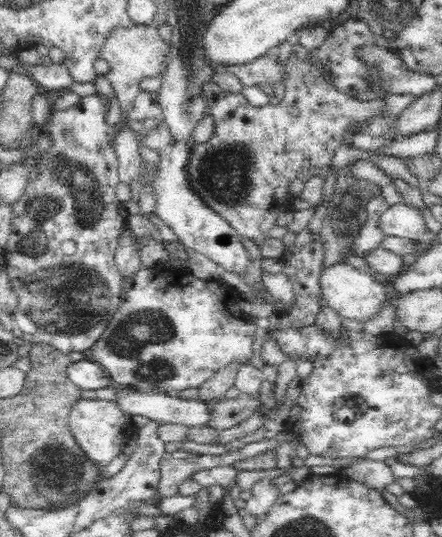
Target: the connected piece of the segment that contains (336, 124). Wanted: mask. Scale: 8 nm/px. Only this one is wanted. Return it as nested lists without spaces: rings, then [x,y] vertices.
[[[292,53],[287,60],[288,78],[286,96],[279,105],[254,107],[242,93],[228,93],[216,83],[207,82],[203,86],[203,95],[207,100],[207,114],[215,121],[212,137],[206,143],[190,145],[190,159],[186,162],[189,188],[201,197],[202,202],[214,213],[239,233],[253,241],[262,251],[262,245],[271,238],[268,231],[278,225],[281,212],[290,210],[293,196],[290,193],[290,183],[298,179],[305,169],[315,167],[324,171],[331,165],[336,150],[343,144],[343,135],[348,125],[361,124],[370,121],[370,117],[382,113],[386,103],[381,99],[362,101],[356,96],[348,96],[334,85],[326,83],[320,71],[300,60]]]

